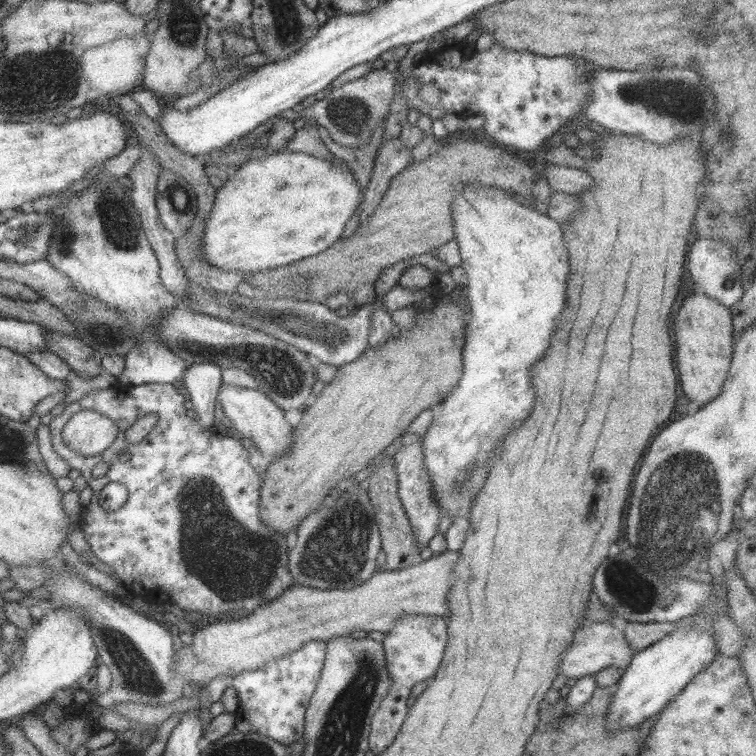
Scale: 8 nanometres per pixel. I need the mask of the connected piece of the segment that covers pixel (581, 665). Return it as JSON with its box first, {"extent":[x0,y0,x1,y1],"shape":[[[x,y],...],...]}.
{"extent":[558,620,633,679],"shape":[[[583,620],[577,629],[575,629],[575,636],[571,643],[569,643],[567,651],[561,653],[558,673],[563,674],[567,678],[578,679],[585,675],[594,675],[596,672],[607,667],[617,667],[623,670],[628,666],[632,656],[633,650],[627,644],[625,634],[621,627],[615,628],[609,622],[590,622]]]}

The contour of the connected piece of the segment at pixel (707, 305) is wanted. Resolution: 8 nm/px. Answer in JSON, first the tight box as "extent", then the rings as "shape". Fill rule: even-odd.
{"extent":[671,290,734,407],"shape":[[[695,290],[695,294],[685,296],[671,327],[675,329],[673,355],[677,360],[678,385],[687,399],[694,400],[698,407],[705,406],[721,393],[732,360],[734,337],[729,308]]]}

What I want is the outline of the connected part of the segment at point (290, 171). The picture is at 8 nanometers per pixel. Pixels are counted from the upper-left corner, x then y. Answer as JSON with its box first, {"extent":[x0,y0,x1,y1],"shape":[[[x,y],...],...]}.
{"extent":[199,150,364,274],"shape":[[[287,150],[277,152],[277,154],[266,154],[261,157],[251,158],[243,162],[239,168],[236,168],[236,170],[228,176],[227,180],[225,180],[225,184],[221,184],[221,186],[216,189],[215,196],[213,196],[211,212],[209,212],[207,218],[203,220],[205,230],[203,230],[199,249],[201,255],[203,255],[203,259],[205,259],[209,265],[213,265],[225,271],[247,271],[252,274],[294,263],[305,257],[316,255],[318,252],[323,252],[342,236],[341,232],[345,226],[345,222],[353,216],[355,208],[357,208],[357,205],[361,202],[361,196],[364,196],[364,194],[361,193],[361,188],[359,188],[357,182],[353,179],[352,171],[349,170],[348,165],[345,165],[343,161],[337,159],[331,161],[331,159],[325,159],[325,157],[317,158],[302,152],[291,152]]]}

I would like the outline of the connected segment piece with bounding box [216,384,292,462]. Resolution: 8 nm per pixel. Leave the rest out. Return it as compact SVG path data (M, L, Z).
M223 385L216 395L216 402L221 404L222 412L226 416L232 427L241 436L253 441L256 450L268 459L269 462L281 459L287 452L291 444L292 427L285 421L284 412L274 406L265 394L256 389L231 387Z

